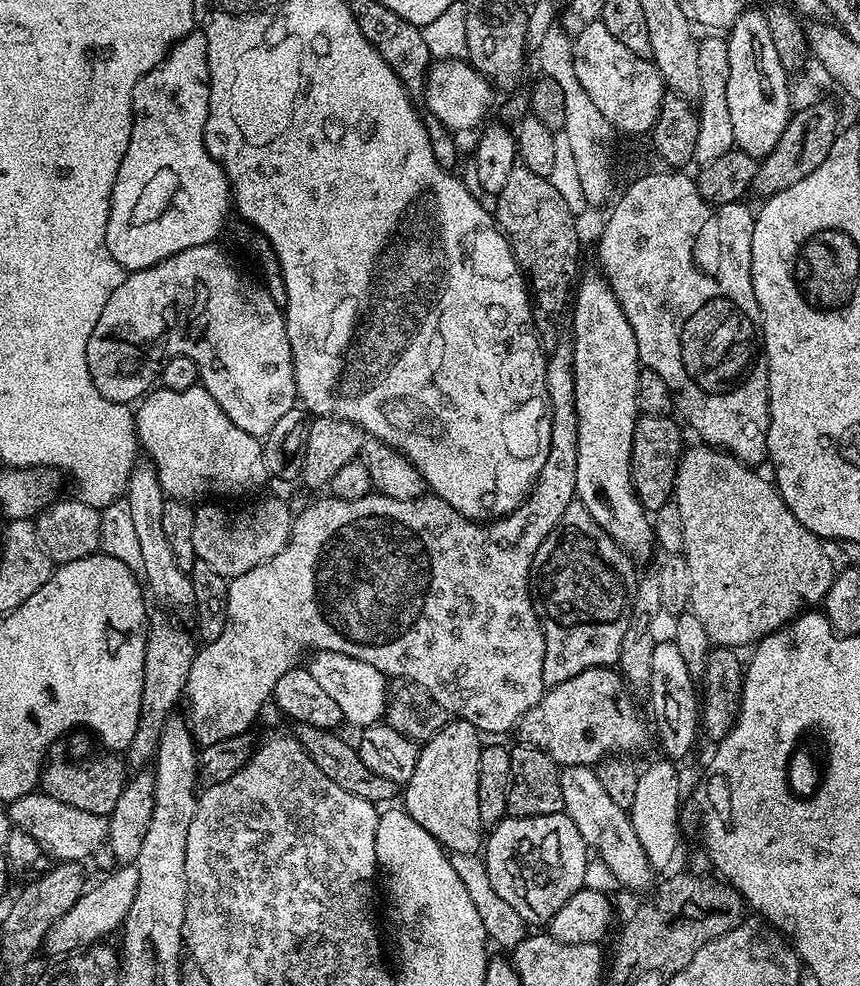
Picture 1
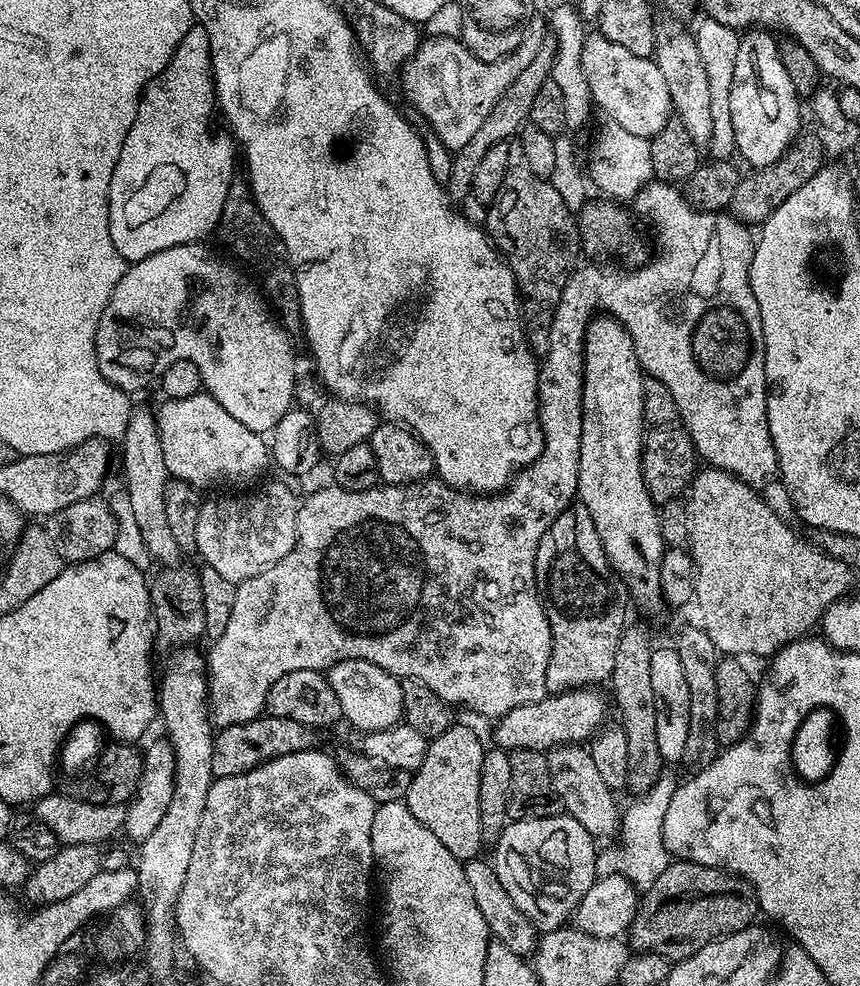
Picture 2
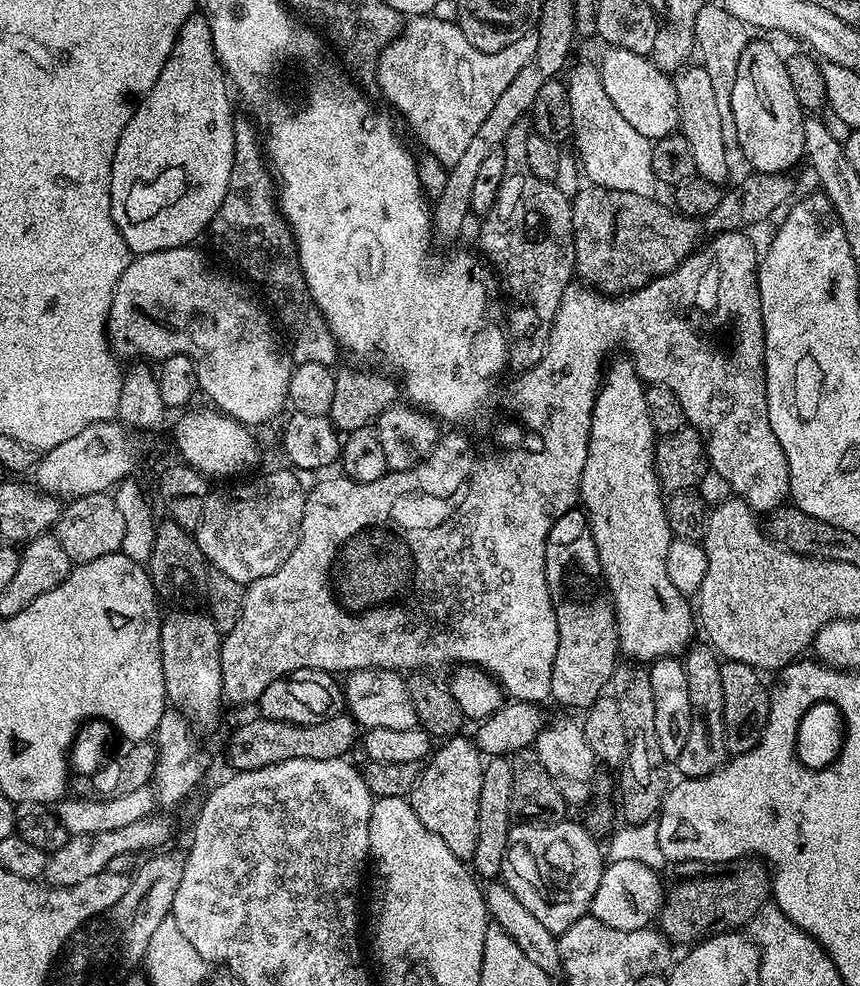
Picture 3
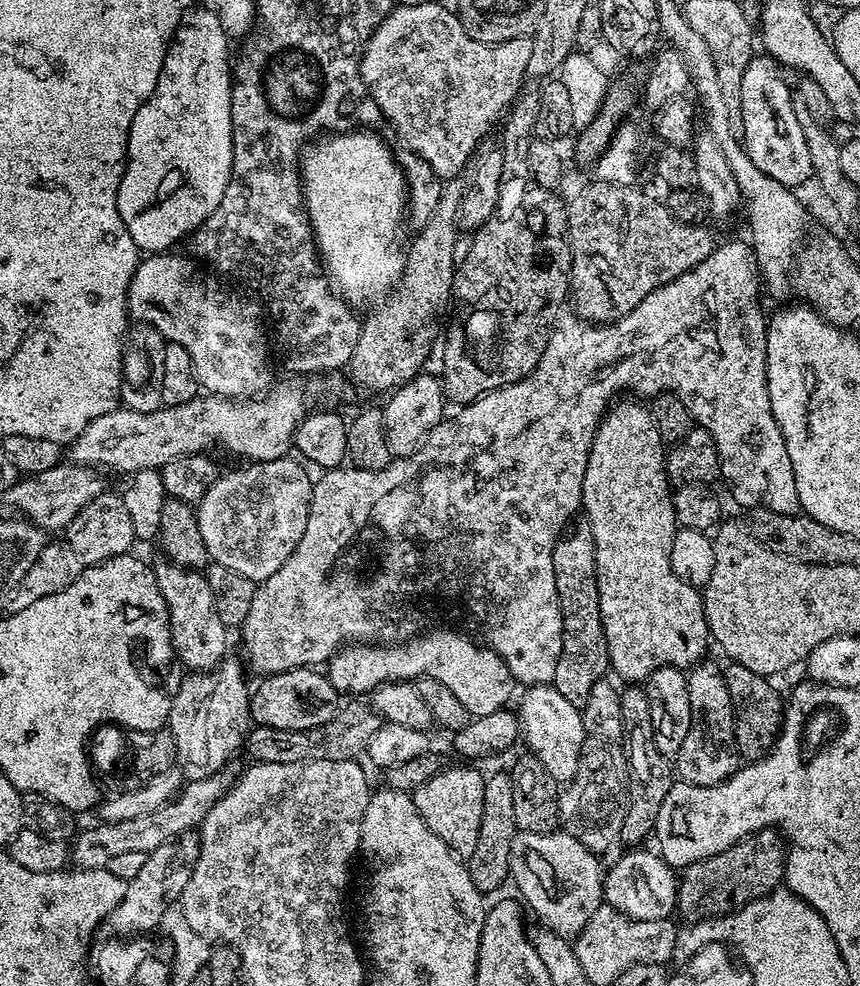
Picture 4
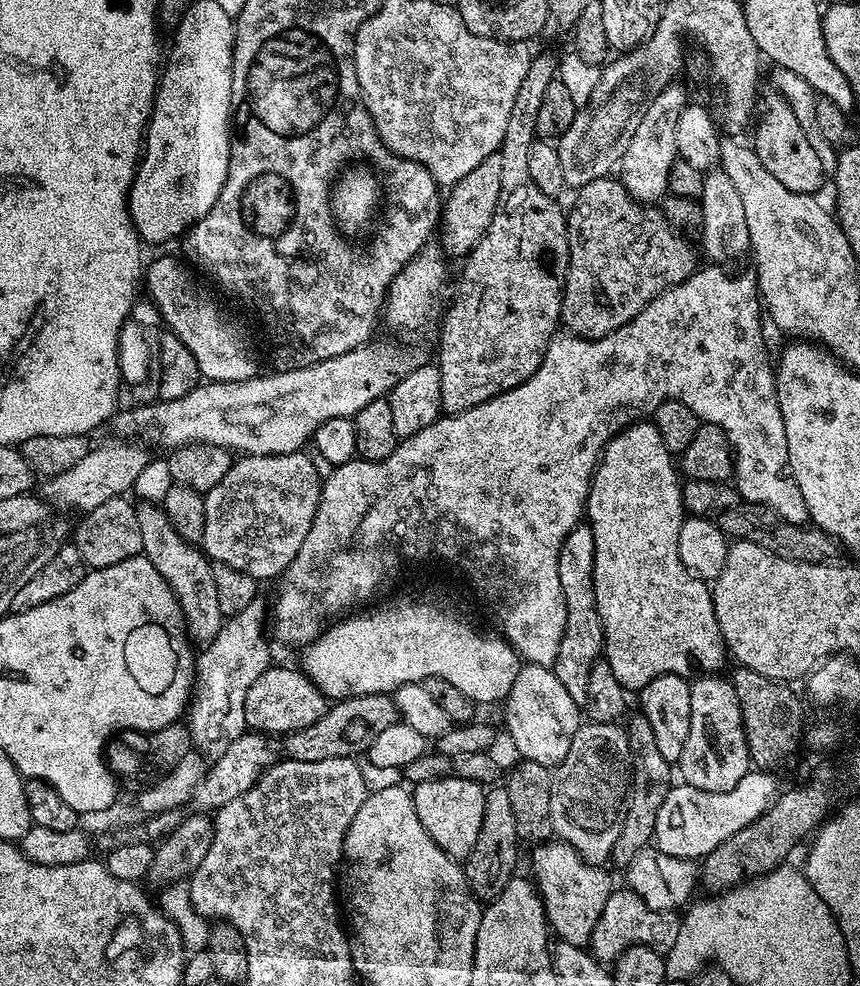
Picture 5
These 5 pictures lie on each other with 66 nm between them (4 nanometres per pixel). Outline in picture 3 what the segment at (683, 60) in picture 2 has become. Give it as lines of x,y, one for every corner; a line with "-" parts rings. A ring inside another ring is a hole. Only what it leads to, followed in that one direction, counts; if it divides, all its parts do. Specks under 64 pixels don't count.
702,66
692,67
685,67
674,76
680,110
678,132
686,138
686,142
690,142
696,175
701,176
706,182
723,185
728,176
730,150
722,138
722,110
718,110
718,94
714,94
714,86
706,69

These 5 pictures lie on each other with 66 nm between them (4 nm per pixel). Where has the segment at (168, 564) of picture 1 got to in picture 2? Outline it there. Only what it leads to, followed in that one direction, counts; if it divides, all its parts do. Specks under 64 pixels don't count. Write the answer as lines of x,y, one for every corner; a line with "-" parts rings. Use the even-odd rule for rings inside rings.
137,407
132,413
122,437
124,444
124,484
130,496
133,517
138,522
138,531
142,534
146,550
151,559
172,560
181,555
178,542
174,542
174,533
170,530
170,521
166,519
166,486
170,479
166,470
166,458
162,458
162,442
156,425
156,412
153,409

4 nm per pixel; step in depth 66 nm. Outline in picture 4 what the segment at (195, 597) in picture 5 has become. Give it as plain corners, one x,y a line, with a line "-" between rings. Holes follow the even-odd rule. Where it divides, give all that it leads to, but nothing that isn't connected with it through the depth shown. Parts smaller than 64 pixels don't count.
163,562
155,565
158,590
162,590
162,598
168,607
168,625
172,631
172,650
177,661
180,660
188,668
197,668
197,673
204,674
215,669
221,660
225,659
228,648
229,629
224,627
222,618
218,618
218,609
214,606
214,590
210,590
207,575
191,568
180,568
177,564

